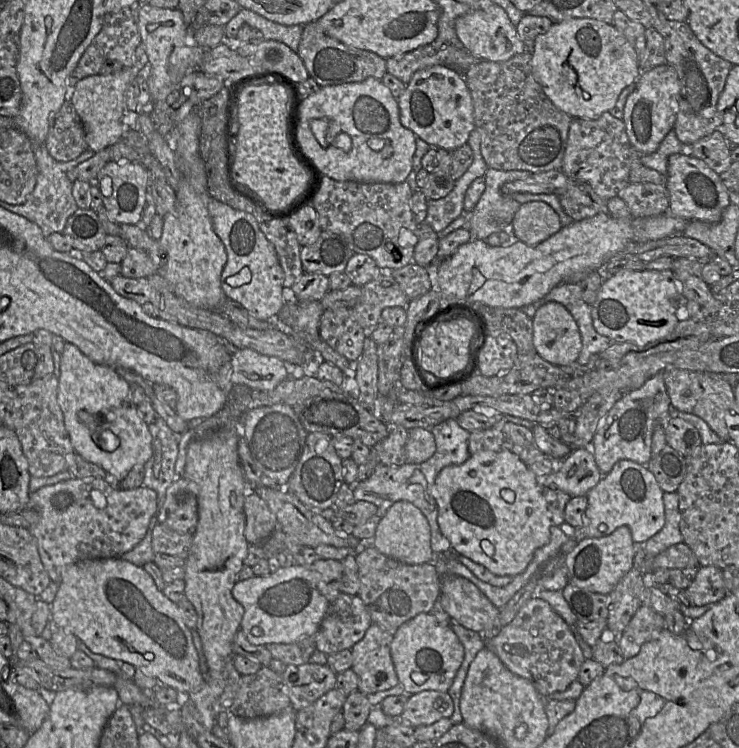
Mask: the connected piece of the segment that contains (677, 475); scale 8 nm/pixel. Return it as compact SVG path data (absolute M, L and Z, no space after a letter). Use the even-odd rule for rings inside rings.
M668 444L647 467L664 492L676 492L685 478L686 458Z

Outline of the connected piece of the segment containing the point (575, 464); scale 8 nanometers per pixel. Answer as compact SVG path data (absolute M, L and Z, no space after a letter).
M578 447L562 460L558 471L540 478L540 485L560 489L571 497L586 496L603 476L594 456L585 447Z

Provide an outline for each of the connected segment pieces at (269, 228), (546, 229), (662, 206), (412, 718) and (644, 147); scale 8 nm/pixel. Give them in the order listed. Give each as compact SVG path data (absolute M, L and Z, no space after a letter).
M269 219L259 227L275 248L284 273L283 287L291 289L305 273L300 256L302 246L295 231L288 220Z
M542 201L521 204L511 223L516 239L528 244L539 244L561 230L557 212Z
M630 183L617 196L626 203L632 217L658 216L669 211L669 193L664 184Z
M426 690L410 695L403 712L395 718L401 724L415 729L441 718L451 718L453 712L454 703L448 692Z
M670 64L641 73L634 91L627 98L623 117L629 141L640 155L656 152L666 135L673 130L679 111L679 94L679 79Z

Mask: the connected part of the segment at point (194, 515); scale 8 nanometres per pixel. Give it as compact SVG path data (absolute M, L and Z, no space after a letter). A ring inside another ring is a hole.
M184 476L178 477L167 489L156 519L182 534L194 534L198 523L198 489Z

